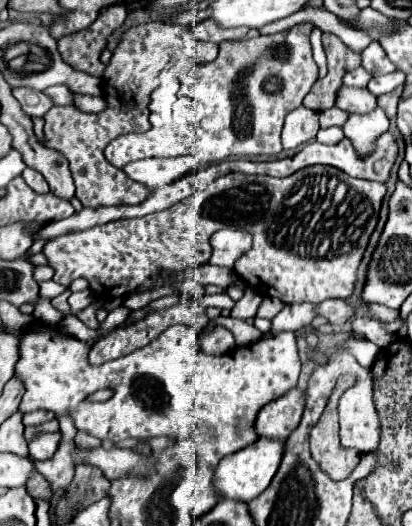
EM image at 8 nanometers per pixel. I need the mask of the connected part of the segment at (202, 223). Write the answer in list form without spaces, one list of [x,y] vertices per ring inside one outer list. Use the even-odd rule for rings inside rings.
[[[333,166],[301,168],[287,178],[227,174],[209,184],[207,190],[195,192],[167,210],[57,236],[47,242],[43,252],[55,270],[53,280],[63,286],[83,276],[89,280],[93,294],[95,288],[105,288],[111,294],[113,288],[123,286],[129,294],[171,286],[179,296],[191,298],[149,312],[131,326],[131,332],[113,332],[97,340],[95,350],[89,352],[89,364],[99,366],[147,346],[173,324],[185,324],[195,332],[209,324],[205,308],[197,302],[205,296],[205,288],[193,280],[173,282],[163,272],[183,274],[187,268],[205,264],[211,256],[209,238],[221,228],[245,230],[253,236],[253,248],[235,262],[234,270],[259,294],[279,298],[285,304],[319,304],[327,298],[349,298],[369,236],[377,226],[385,194],[387,188],[383,184],[351,178]],[[341,184],[345,184],[347,194],[335,200],[333,194]]]

